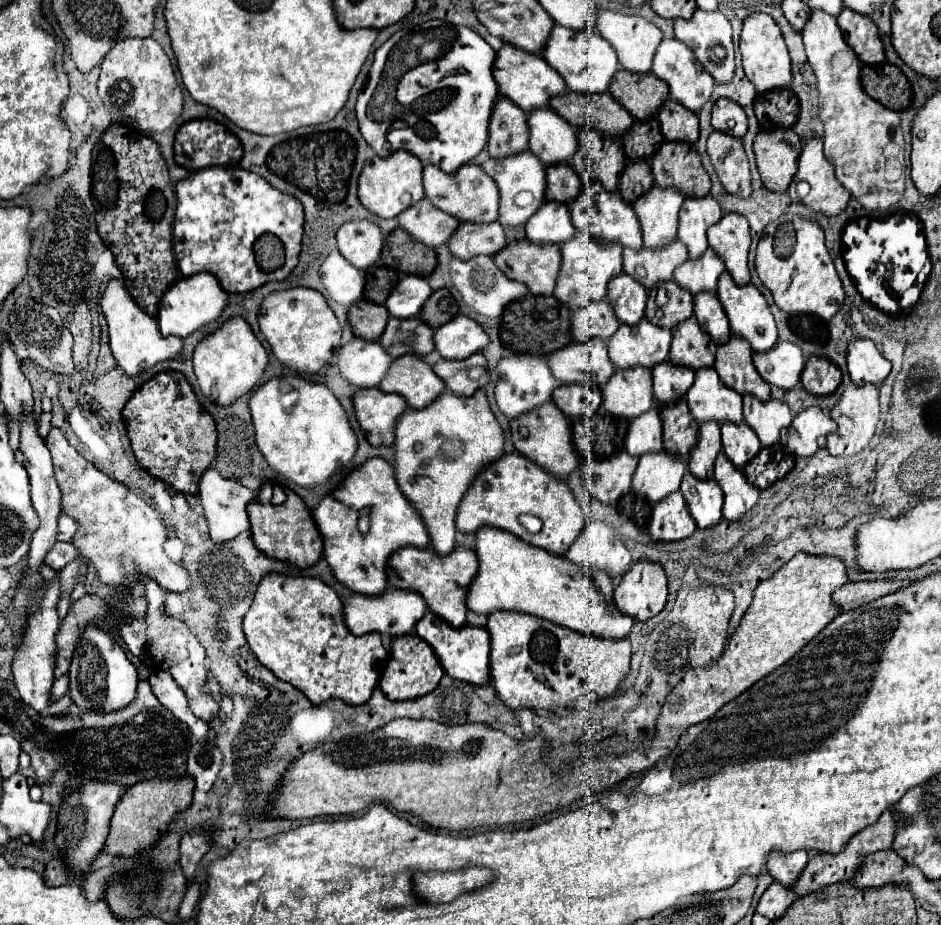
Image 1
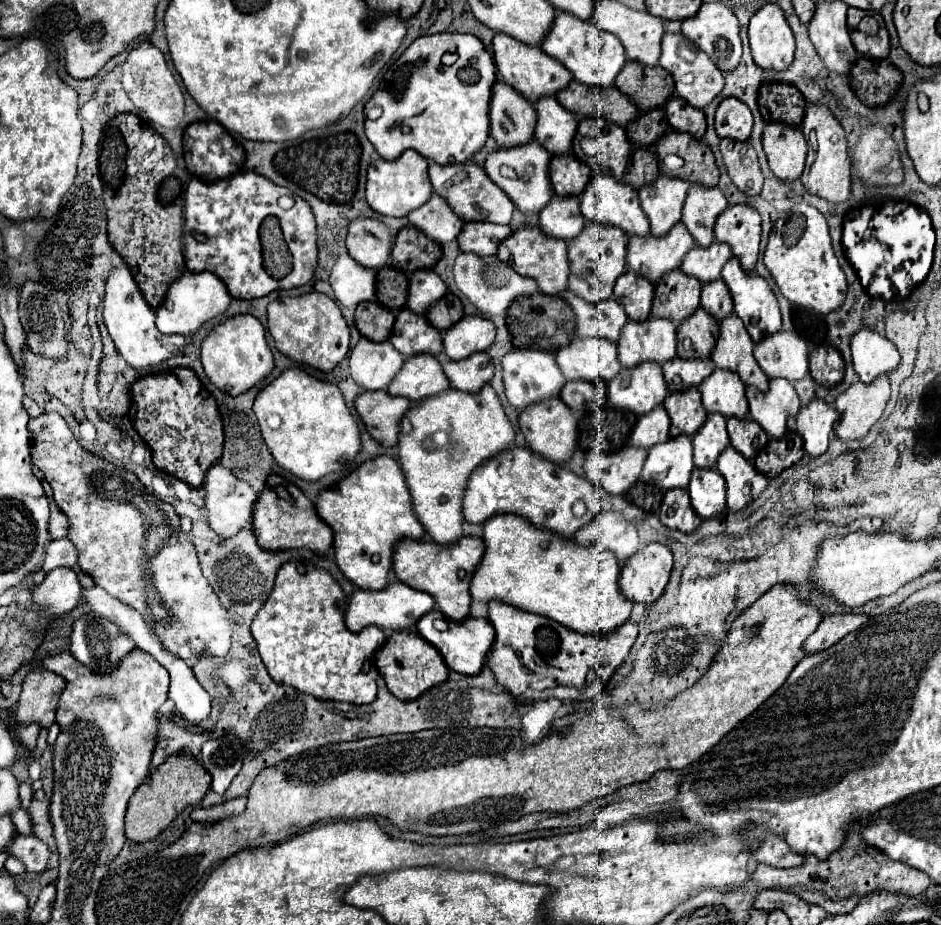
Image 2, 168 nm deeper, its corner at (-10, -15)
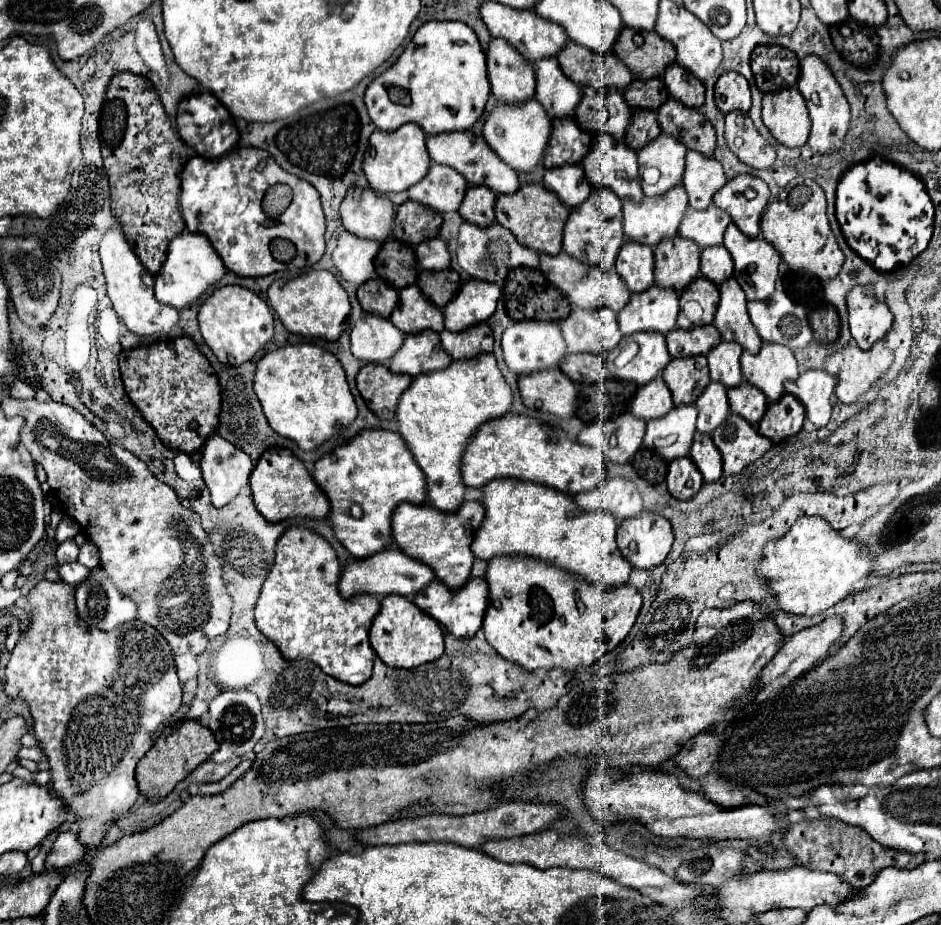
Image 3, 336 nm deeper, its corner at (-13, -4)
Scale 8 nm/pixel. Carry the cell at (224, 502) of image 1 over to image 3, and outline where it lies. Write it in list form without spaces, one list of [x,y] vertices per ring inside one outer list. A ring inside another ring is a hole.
[[[218,433],[210,435],[208,441],[204,441],[200,469],[202,467],[202,477],[216,507],[228,505],[228,501],[232,501],[236,493],[248,485],[250,473],[254,469],[250,457]]]

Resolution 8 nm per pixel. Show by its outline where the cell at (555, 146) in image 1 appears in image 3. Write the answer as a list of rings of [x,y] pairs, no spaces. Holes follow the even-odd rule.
[[[556,57],[536,61],[536,99],[544,105],[550,119],[574,115],[580,103],[580,89],[564,75]]]

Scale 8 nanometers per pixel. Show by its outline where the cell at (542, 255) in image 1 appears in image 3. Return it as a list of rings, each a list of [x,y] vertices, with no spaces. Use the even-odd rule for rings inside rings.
[[[528,183],[510,195],[498,195],[494,213],[496,221],[508,227],[526,247],[534,247],[536,251],[546,251],[550,255],[562,251],[562,229],[568,217],[568,207],[564,207],[556,193],[546,189],[542,183]]]

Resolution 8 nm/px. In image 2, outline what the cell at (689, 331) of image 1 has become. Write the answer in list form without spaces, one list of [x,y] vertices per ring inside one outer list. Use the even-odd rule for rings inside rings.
[[[699,308],[691,320],[677,326],[677,356],[683,360],[709,358],[719,338],[719,324]]]

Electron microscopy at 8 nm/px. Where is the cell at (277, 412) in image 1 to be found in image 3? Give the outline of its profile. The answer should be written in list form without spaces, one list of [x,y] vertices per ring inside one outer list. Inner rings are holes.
[[[296,343],[268,351],[256,365],[254,391],[270,427],[278,435],[296,441],[304,451],[330,439],[336,427],[350,425],[358,413],[342,363],[336,355],[312,343]]]

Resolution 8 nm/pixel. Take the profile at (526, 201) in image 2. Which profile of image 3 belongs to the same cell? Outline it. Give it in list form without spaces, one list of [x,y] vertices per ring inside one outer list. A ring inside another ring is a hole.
[[[536,97],[516,105],[498,101],[498,105],[492,109],[492,113],[484,123],[484,139],[516,171],[530,171],[542,161],[550,131],[552,121],[544,113],[544,107],[536,101]]]

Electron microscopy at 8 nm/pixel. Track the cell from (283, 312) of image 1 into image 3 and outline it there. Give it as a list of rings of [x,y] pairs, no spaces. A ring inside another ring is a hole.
[[[310,271],[282,283],[276,279],[268,289],[268,303],[288,331],[300,333],[304,337],[320,337],[326,341],[336,341],[340,337],[344,331],[344,321],[350,315],[348,293],[330,271]]]

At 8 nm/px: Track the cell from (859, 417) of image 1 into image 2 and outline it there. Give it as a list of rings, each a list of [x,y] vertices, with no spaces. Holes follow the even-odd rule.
[[[879,376],[869,386],[855,380],[853,386],[835,400],[835,408],[841,416],[835,428],[837,438],[843,442],[865,438],[869,430],[881,420],[889,396],[891,390],[887,376]]]

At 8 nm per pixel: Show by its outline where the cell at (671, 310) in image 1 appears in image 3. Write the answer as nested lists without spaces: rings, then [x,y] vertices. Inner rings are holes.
[[[680,235],[654,247],[654,281],[662,287],[684,289],[700,273],[698,265],[700,247]]]

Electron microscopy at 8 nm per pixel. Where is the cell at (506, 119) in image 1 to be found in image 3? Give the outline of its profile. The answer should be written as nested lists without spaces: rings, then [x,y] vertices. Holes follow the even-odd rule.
[[[490,37],[488,47],[488,79],[498,101],[520,103],[534,97],[536,77],[534,67],[500,37]]]

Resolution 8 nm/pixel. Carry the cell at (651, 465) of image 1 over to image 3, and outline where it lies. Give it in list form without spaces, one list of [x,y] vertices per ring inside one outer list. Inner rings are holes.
[[[684,403],[670,409],[664,417],[648,421],[644,445],[648,449],[654,449],[668,461],[676,457],[686,457],[690,453],[692,437],[696,433],[696,415],[696,405]]]

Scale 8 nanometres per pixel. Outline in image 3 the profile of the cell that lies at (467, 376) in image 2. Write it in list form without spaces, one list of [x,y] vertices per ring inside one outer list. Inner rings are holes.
[[[486,321],[476,323],[464,331],[458,331],[458,333],[444,329],[440,333],[440,339],[452,359],[470,359],[484,351],[492,351],[492,347],[494,347],[492,329]]]

